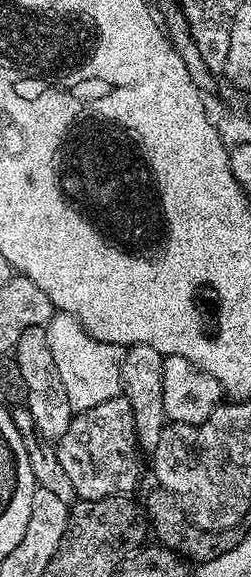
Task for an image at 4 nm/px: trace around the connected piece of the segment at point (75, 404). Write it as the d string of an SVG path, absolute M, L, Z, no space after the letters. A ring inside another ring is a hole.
M58 311L49 323L44 325L46 340L54 359L55 370L62 378L67 392L67 402L77 412L86 412L107 398L121 395L121 357L122 349L116 344L97 340L77 321L72 312Z

